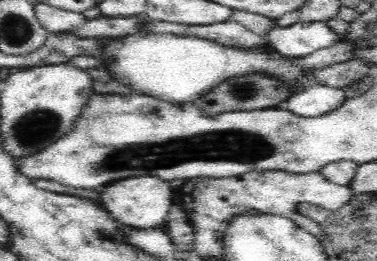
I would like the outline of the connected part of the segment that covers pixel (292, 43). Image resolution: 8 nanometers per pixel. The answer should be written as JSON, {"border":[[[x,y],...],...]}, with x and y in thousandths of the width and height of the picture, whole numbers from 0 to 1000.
{"border":[[[870,80],[804,84],[764,107],[729,100],[706,149],[743,207],[772,226],[812,222],[918,157]]]}

